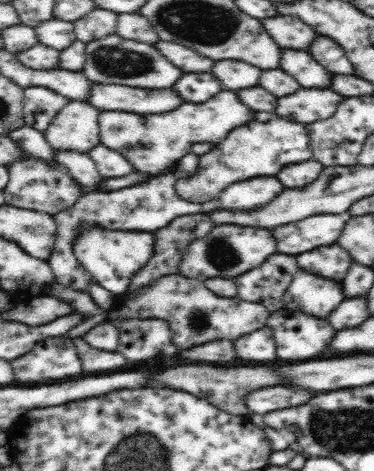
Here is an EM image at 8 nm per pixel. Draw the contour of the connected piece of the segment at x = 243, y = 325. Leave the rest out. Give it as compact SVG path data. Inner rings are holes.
M168 274L154 279L148 286L139 288L137 293L130 295L123 302L123 307L113 308L107 312L107 316L108 320L161 318L168 322L174 346L184 348L184 346L200 346L222 338L236 340L244 334L260 330L266 326L270 312L262 303L246 302L237 296L218 298L217 294L206 288L203 281L195 278Z

